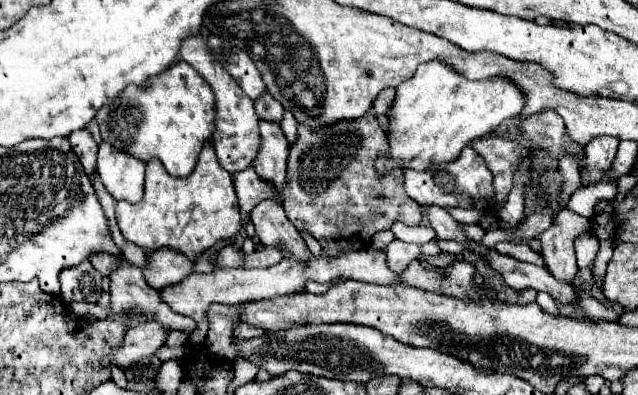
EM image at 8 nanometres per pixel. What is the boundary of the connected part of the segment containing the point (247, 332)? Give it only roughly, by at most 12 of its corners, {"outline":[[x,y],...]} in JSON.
{"outline":[[235,326],[233,336],[249,340],[263,336],[265,330],[257,326]]}

